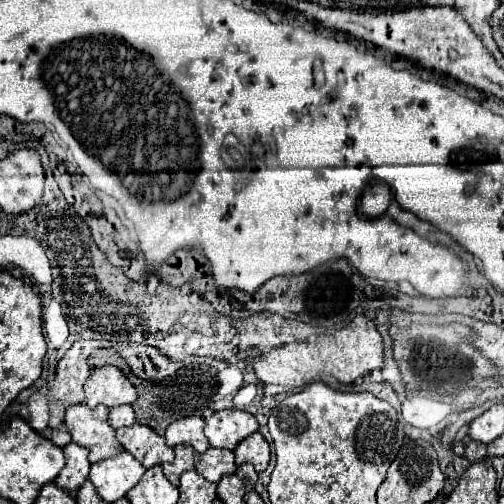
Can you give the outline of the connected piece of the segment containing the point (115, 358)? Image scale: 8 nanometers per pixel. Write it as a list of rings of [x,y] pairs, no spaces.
[[[100,348],[100,350],[96,350],[96,352],[88,358],[88,364],[90,364],[92,368],[104,366],[104,364],[112,364],[112,366],[120,368],[120,370],[134,382],[134,386],[142,386],[142,380],[132,374],[132,370],[130,370],[128,364],[124,362],[124,358],[122,358],[114,348]]]

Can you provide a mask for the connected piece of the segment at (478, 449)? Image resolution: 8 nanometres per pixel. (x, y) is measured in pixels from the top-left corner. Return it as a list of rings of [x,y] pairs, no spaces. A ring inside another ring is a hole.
[[[472,440],[472,442],[466,446],[466,452],[464,452],[464,456],[466,456],[468,460],[472,460],[472,462],[484,460],[484,458],[486,458],[486,444]]]

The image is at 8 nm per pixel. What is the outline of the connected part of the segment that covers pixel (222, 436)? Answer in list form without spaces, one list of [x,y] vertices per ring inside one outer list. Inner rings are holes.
[[[220,410],[206,420],[204,434],[214,448],[234,450],[244,438],[258,430],[258,422],[250,412],[244,410]]]

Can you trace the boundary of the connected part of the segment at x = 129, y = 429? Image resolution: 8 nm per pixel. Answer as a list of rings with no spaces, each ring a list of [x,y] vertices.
[[[132,424],[116,430],[116,436],[126,452],[136,456],[136,460],[144,468],[152,468],[156,464],[172,462],[174,450],[164,442],[164,436],[156,434],[150,426]]]

